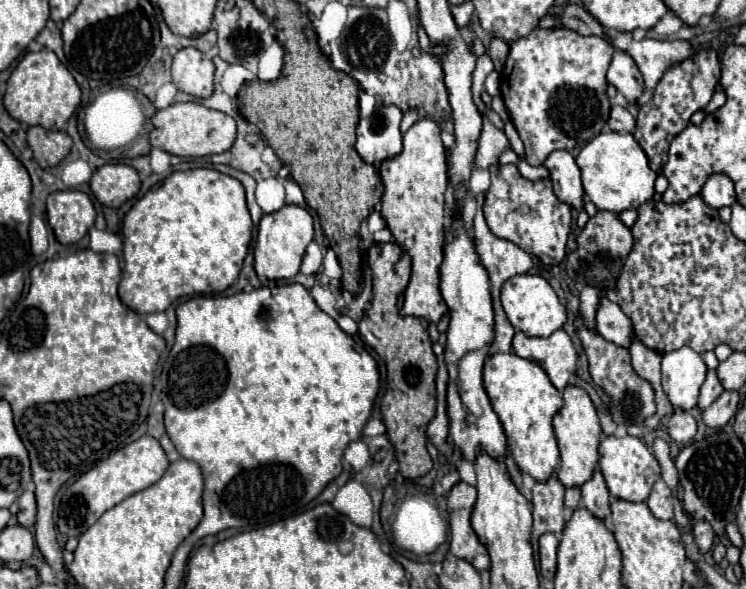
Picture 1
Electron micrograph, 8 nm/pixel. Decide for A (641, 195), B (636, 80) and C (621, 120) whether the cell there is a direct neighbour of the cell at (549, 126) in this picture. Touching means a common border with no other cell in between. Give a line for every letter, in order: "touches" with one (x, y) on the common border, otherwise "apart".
A: touches (596, 135)
B: touches (608, 66)
C: touches (608, 117)

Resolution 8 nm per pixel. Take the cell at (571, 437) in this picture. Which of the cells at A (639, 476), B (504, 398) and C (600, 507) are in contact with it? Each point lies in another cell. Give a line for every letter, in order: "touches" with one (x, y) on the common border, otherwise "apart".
A: touches (598, 455)
B: touches (554, 433)
C: touches (590, 477)

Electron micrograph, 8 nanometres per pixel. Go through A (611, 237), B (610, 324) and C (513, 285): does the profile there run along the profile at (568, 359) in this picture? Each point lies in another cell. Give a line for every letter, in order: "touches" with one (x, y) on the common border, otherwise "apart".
A: apart
B: apart
C: touches (538, 336)

